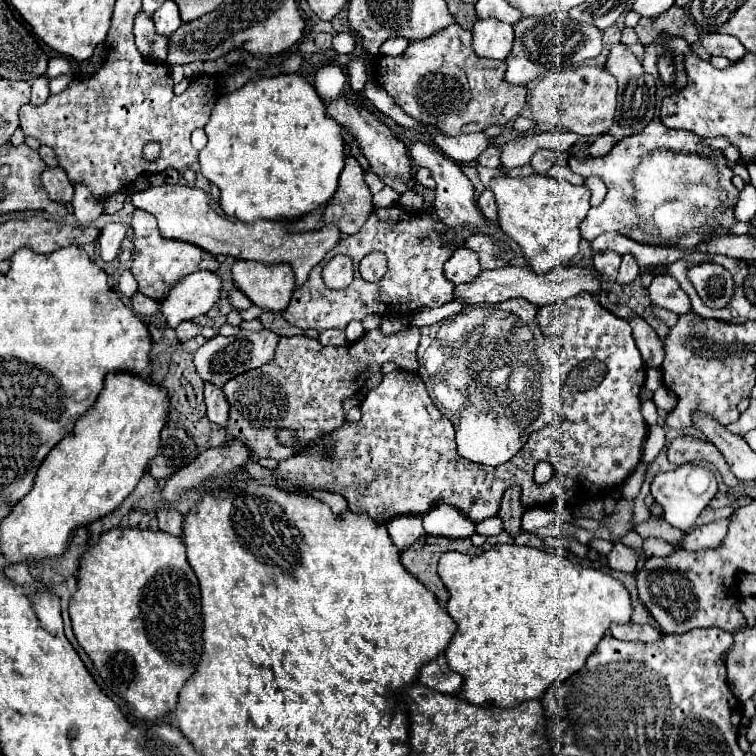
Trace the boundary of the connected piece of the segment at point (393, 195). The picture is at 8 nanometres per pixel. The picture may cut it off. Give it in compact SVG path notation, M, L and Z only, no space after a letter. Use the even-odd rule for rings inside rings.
M384 186L378 194L374 194L374 206L376 208L392 208L392 206L398 206L398 200L400 200L400 194L388 186Z

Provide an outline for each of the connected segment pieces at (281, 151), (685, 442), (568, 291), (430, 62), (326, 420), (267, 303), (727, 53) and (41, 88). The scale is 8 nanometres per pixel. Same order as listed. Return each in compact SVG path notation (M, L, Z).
M298 74L260 76L256 80L246 82L242 88L226 94L226 96L220 96L218 102L214 104L214 108L212 108L212 118L210 118L210 122L206 124L204 130L206 130L206 136L208 136L208 144L200 150L200 168L202 168L204 178L220 188L220 208L232 218L238 218L242 222L256 222L256 220L288 220L288 222L294 222L294 220L300 220L306 214L322 208L336 192L338 176L340 176L340 172L344 168L344 160L346 160L344 130L340 128L340 124L336 124L332 118L326 116L324 100L318 96L314 86Z
M680 436L680 438L672 440L672 444L668 446L668 460L672 464L710 462L718 468L718 472L722 474L722 480L728 488L738 486L738 478L728 468L724 456L712 444L708 444L706 440L698 440L698 438L692 438L692 436Z
M566 264L566 266L554 268L546 274L536 274L530 266L504 266L504 268L490 270L490 272L484 270L476 280L456 286L456 300L462 300L466 304L478 304L478 302L498 304L498 302L522 296L536 306L546 306L546 304L564 302L570 296L576 296L580 292L598 294L600 290L602 290L600 278L596 278L590 268L580 266L580 264Z
M458 24L428 36L426 40L410 42L410 48L400 56L376 56L376 82L394 98L394 102L414 120L434 126L446 136L458 136L464 132L482 132L494 124L506 124L520 114L526 104L526 88L514 86L504 80L506 62L478 58L472 50L472 34Z
M414 326L390 338L380 330L370 330L362 340L340 348L322 346L318 340L306 336L282 338L276 348L276 360L264 364L264 368L248 370L244 376L236 376L224 386L224 394L230 402L226 434L248 440L254 458L286 460L296 452L276 444L276 428L296 428L300 440L316 440L316 436L340 428L344 422L342 402L348 396L358 394L372 372L378 372L386 360L396 362L402 370L418 370L418 344L420 330Z
M236 260L232 266L232 280L252 304L270 312L282 312L294 292L294 272L290 264L266 266L260 262Z
M706 34L700 38L700 44L704 46L704 50L712 56L724 56L730 62L742 60L742 56L746 54L746 48L740 44L738 38L726 36L726 34Z
M44 76L32 80L32 96L30 96L30 104L32 106L40 106L48 100L50 90L48 90L48 80Z

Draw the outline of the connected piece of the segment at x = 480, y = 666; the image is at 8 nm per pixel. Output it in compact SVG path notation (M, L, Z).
M498 544L492 550L482 552L478 556L468 556L468 554L462 554L462 552L446 552L438 560L438 576L442 578L442 582L444 582L444 586L446 586L448 594L450 594L450 600L448 600L446 610L452 616L452 620L456 622L456 626L458 626L456 632L454 632L454 636L452 636L452 640L450 640L450 644L448 644L448 648L446 648L448 666L464 678L462 688L460 688L460 692L456 696L462 696L466 702L476 704L476 706L480 706L480 704L492 704L492 706L500 706L500 708L512 708L512 706L522 704L526 700L538 700L538 698L542 698L544 692L548 690L548 686L554 680L568 678L568 676L572 676L572 672L580 670L586 664L586 658L594 652L596 644L606 634L606 630L610 628L612 622L626 624L626 622L630 622L630 616L632 616L630 594L622 586L622 582L614 580L610 574L604 574L600 570L572 564L570 560L558 558L556 554L548 554L548 552L542 552L538 548L530 548L530 546Z

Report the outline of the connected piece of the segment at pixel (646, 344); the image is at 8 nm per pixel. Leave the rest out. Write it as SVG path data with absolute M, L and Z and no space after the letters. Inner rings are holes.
M628 310L624 318L632 326L632 336L636 340L636 346L642 354L644 364L648 368L658 368L664 358L664 350L662 350L662 342L658 338L658 334L652 330L652 326L646 320L642 320L640 316L634 316L632 310Z

